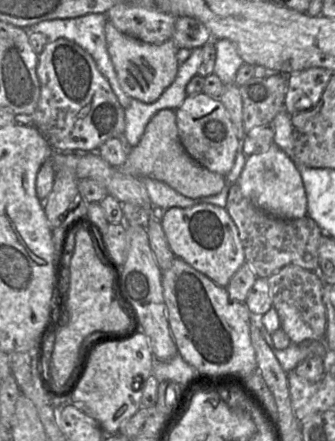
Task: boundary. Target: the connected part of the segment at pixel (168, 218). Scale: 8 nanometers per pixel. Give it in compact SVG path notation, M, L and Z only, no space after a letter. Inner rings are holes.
M208 203L188 208L172 207L163 212L160 220L175 257L222 287L227 287L232 276L246 262L238 228L226 208Z

